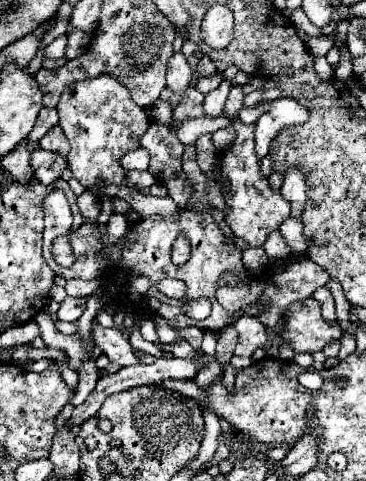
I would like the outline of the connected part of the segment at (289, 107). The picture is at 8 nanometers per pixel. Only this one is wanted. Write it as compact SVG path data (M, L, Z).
M278 98L274 100L272 108L262 114L256 122L256 152L260 158L264 158L270 150L272 140L284 126L292 124L304 124L310 120L310 110L304 108L294 98Z

